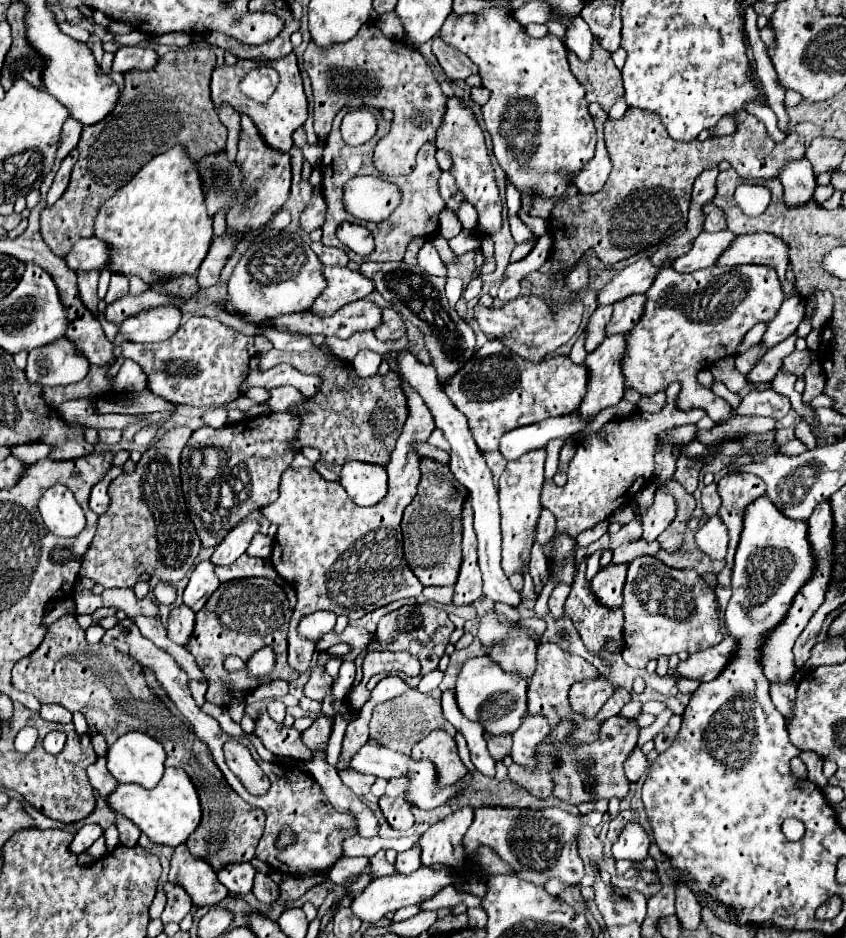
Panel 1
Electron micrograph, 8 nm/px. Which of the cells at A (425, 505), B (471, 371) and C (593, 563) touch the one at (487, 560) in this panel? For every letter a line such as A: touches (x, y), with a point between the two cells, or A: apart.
A: touches (458, 481)
B: touches (462, 413)
C: apart

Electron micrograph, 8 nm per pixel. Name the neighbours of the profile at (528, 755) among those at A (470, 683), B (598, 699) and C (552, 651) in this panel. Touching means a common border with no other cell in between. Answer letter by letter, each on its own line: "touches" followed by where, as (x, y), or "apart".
A: touches (520, 724)
B: apart
C: touches (541, 714)

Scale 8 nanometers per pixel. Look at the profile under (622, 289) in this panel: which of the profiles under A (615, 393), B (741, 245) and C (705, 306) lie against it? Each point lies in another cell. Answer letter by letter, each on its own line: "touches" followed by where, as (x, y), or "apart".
A: apart
B: apart
C: touches (653, 281)

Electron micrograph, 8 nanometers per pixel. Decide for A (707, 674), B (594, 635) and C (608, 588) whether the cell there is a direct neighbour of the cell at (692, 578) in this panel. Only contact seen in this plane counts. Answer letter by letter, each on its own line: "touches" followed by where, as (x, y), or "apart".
A: touches (710, 646)
B: touches (623, 624)
C: touches (623, 586)

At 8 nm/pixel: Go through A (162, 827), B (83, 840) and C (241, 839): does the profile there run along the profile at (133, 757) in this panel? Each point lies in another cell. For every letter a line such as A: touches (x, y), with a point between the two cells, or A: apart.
A: touches (143, 786)
B: apart
C: touches (148, 735)

